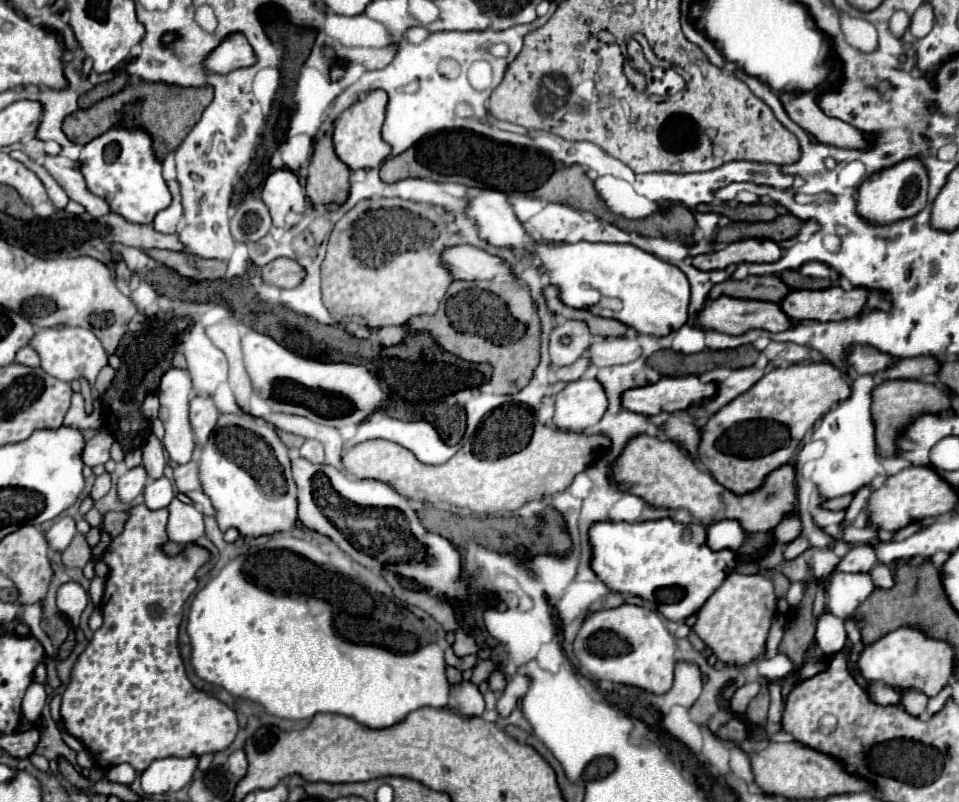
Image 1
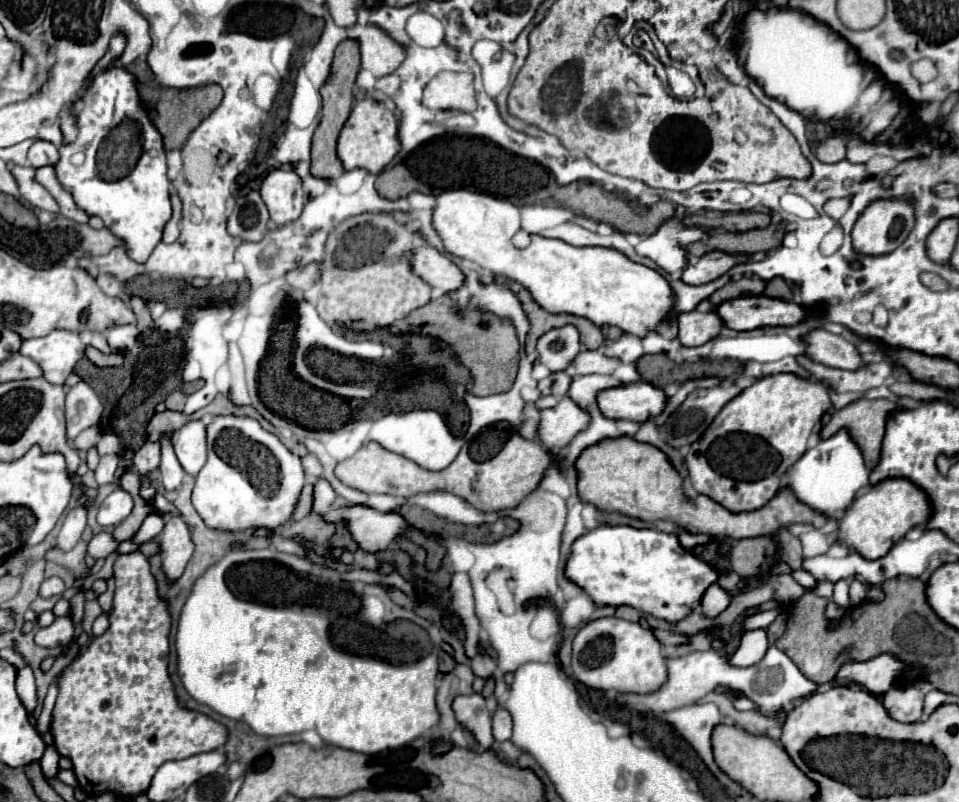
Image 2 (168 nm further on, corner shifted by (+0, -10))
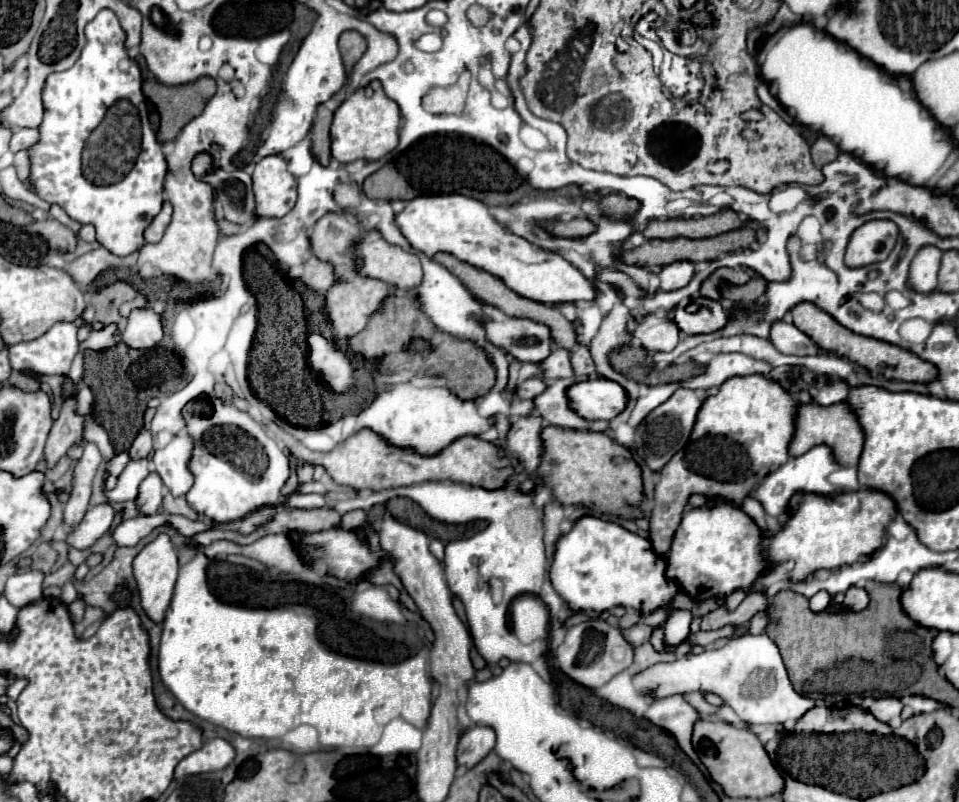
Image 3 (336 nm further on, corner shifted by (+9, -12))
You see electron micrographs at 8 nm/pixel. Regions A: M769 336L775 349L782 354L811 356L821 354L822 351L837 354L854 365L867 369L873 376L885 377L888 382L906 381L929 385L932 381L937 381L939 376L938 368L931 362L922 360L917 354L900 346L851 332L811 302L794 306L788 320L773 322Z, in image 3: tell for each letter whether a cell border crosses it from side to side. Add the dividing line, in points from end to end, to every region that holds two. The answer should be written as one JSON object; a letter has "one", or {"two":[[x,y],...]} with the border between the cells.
{"A":{"two":[[788,319],[806,333],[823,350]]}}

